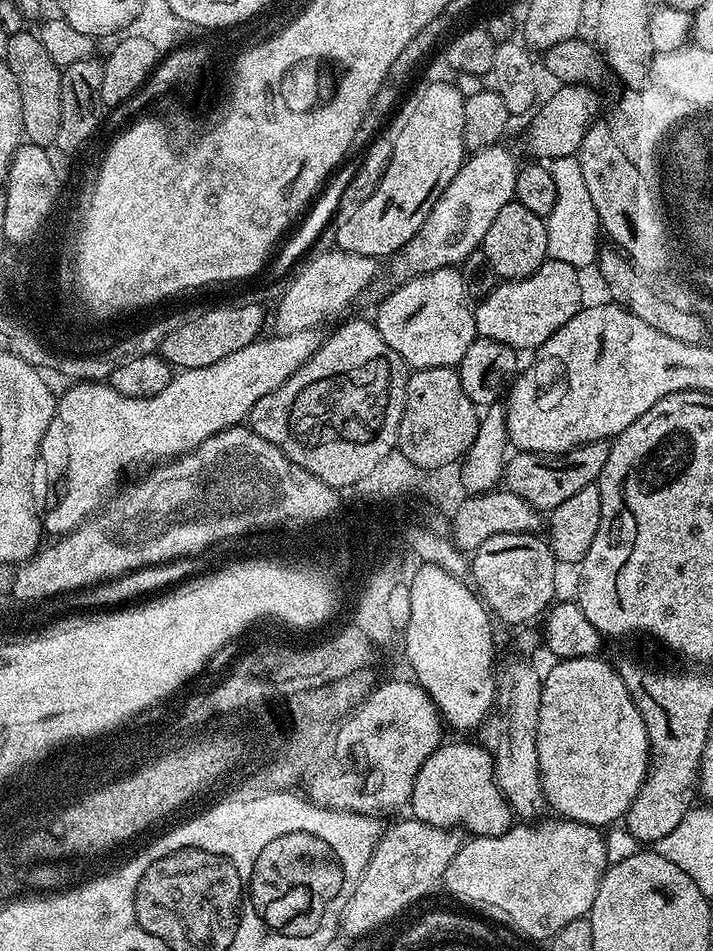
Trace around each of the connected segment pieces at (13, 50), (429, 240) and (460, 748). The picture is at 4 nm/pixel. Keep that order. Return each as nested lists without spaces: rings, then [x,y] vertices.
[[[25,30],[10,36],[10,50],[6,61],[10,70],[14,70],[14,78],[18,78],[18,90],[22,94],[22,126],[27,143],[36,144],[40,148],[51,149],[58,138],[58,126],[62,126],[62,69],[46,54],[46,46],[42,46],[39,35],[35,31]]]
[[[503,143],[492,144],[465,159],[450,186],[446,186],[430,210],[426,222],[422,222],[418,234],[391,257],[393,281],[403,282],[439,268],[460,266],[472,251],[483,245],[486,230],[490,230],[494,218],[498,218],[498,210],[513,203],[516,180],[522,169],[520,164],[516,165],[511,150],[504,147]]]
[[[441,743],[434,754],[422,762],[414,778],[411,808],[411,815],[417,820],[439,828],[459,826],[472,836],[497,836],[507,832],[514,824],[512,807],[496,785],[493,753],[476,744]]]

